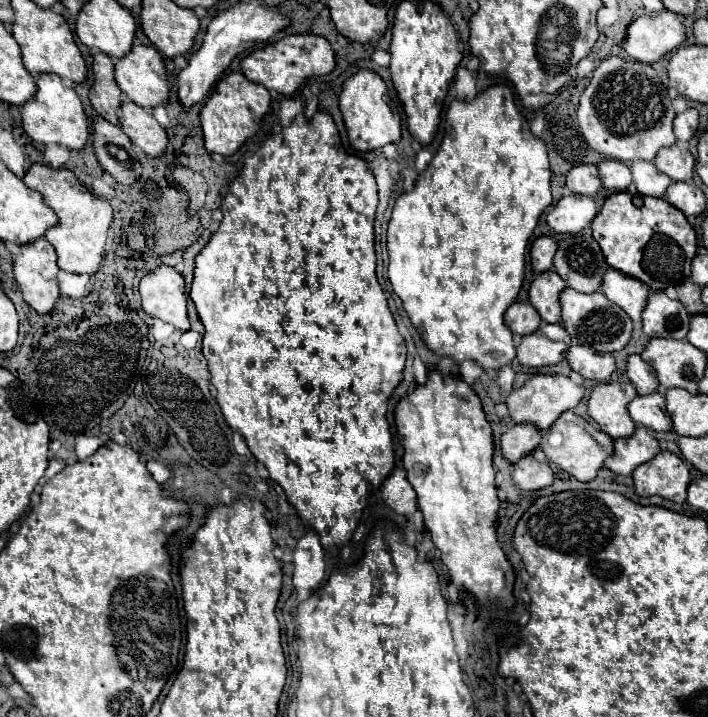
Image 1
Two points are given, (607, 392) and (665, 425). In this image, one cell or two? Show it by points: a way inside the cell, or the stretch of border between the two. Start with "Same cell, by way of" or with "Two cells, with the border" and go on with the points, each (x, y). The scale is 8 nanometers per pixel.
Two cells, with the border (638, 395), (627, 405), (631, 419), (638, 426)

